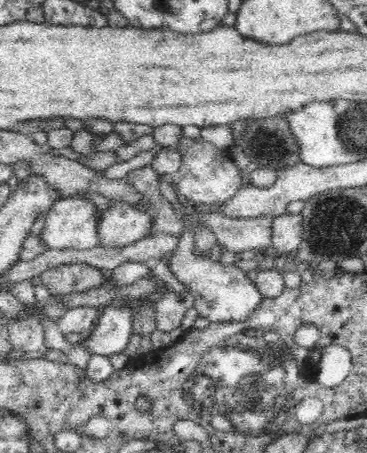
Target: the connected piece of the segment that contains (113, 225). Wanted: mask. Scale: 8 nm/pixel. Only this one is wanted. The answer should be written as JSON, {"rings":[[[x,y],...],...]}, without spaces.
{"rings":[[[110,201],[110,207],[101,214],[99,243],[107,248],[123,248],[150,234],[152,221],[146,215],[122,201]]]}

